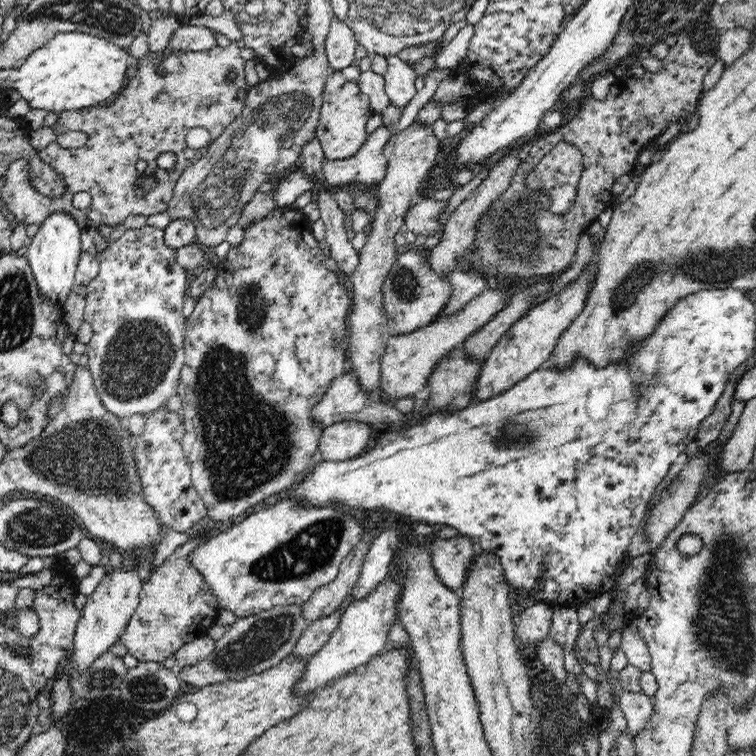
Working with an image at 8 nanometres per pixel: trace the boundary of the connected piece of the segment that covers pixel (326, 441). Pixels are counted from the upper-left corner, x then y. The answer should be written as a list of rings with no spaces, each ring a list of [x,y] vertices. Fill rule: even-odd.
[[[343,421],[322,431],[318,449],[324,460],[340,462],[362,455],[371,436],[367,423]]]

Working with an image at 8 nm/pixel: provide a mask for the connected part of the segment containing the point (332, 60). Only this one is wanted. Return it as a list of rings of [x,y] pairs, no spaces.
[[[332,15],[328,36],[325,40],[325,53],[329,66],[336,72],[352,66],[355,59],[354,51],[358,46],[359,42],[355,39],[353,30],[345,21]]]

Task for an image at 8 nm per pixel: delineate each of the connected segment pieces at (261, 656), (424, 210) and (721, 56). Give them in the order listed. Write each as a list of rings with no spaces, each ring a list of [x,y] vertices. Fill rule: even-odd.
[[[298,605],[272,607],[258,614],[239,618],[215,642],[215,649],[198,664],[180,670],[179,678],[200,689],[226,680],[241,680],[250,674],[260,674],[262,670],[276,666],[282,658],[291,654],[306,626],[308,622],[302,616],[301,607]]]
[[[428,197],[416,202],[404,217],[405,229],[412,231],[416,236],[434,236],[443,225],[440,225],[440,214],[448,208],[448,201]]]
[[[732,27],[726,29],[718,37],[718,59],[726,67],[739,60],[749,49],[753,31],[748,28]]]

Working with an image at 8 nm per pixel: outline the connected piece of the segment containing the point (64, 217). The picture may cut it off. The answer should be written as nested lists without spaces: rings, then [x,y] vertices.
[[[54,212],[40,223],[38,232],[31,238],[26,252],[27,261],[36,279],[38,290],[52,303],[64,304],[69,294],[76,289],[74,277],[82,253],[81,230],[82,227],[68,214]]]

